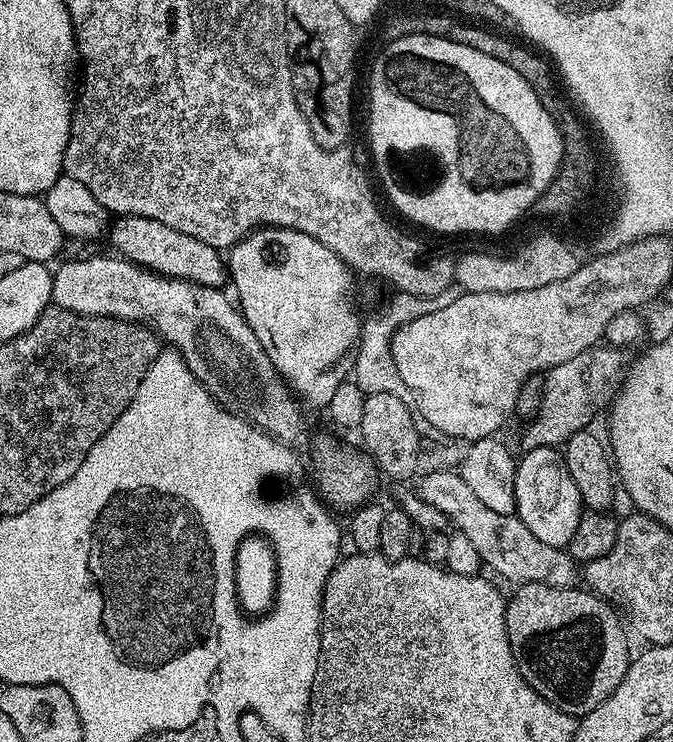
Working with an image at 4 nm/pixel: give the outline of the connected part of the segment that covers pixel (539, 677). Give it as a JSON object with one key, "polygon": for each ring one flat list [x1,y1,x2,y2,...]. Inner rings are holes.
{"polygon":[[521,584,515,589,513,596,507,597,504,609,510,650,522,678,526,678,529,686,539,696,546,698,546,702,574,718,585,716,606,698,610,698,610,694,614,694,614,690,622,682,630,663,629,633,626,628,624,633,617,609,595,592,578,587,580,586,559,588,556,585]]}

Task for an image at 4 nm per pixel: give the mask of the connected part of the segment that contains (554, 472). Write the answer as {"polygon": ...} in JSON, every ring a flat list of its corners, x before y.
{"polygon":[[534,447,523,454,525,456,517,461,515,470,515,513,541,542,563,549,581,520,582,496,557,447]]}

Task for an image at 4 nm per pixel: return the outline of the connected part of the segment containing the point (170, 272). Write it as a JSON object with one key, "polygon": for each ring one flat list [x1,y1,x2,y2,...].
{"polygon":[[116,216,106,232,106,240,112,243,111,251,123,259,139,264,141,268,151,268,159,276,168,276,172,280,189,280,207,288,223,289,226,284,226,260,221,249,206,246,199,238,190,238,190,234,182,234,179,230,170,230,163,222,154,222,154,218,141,216]]}

